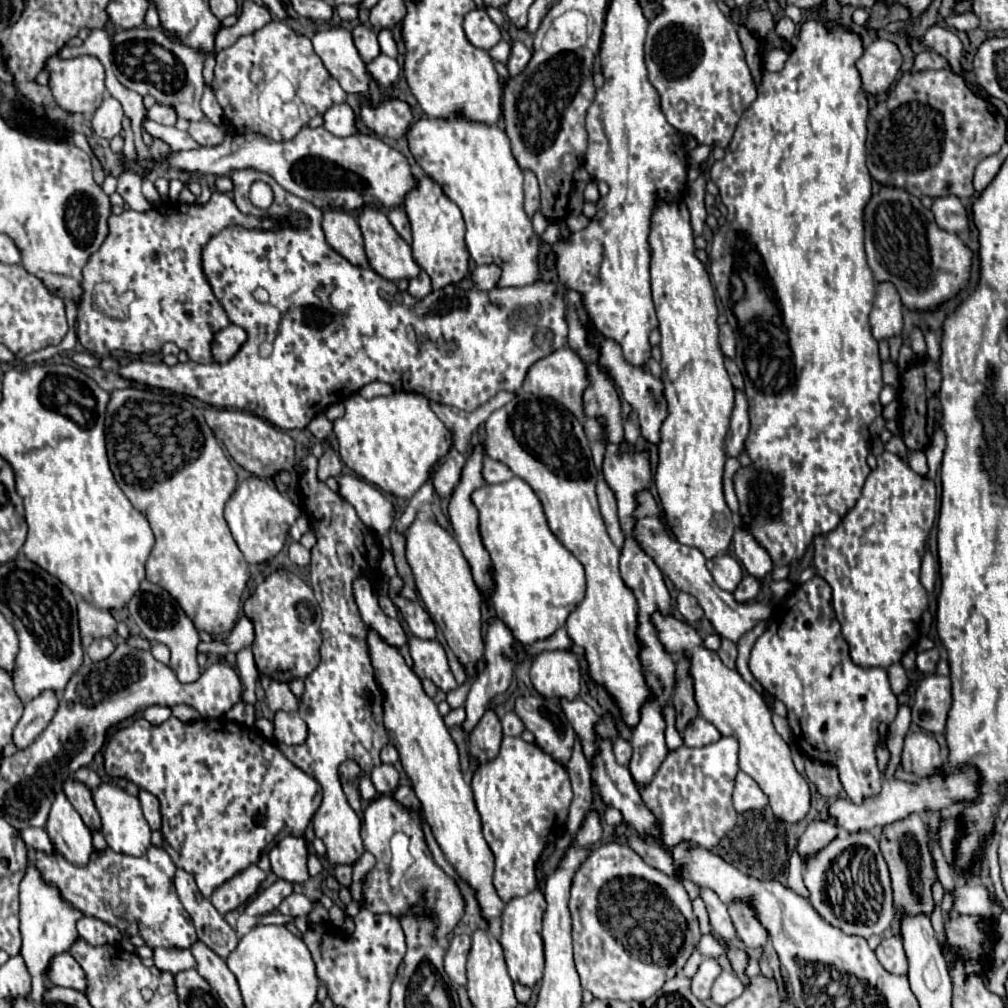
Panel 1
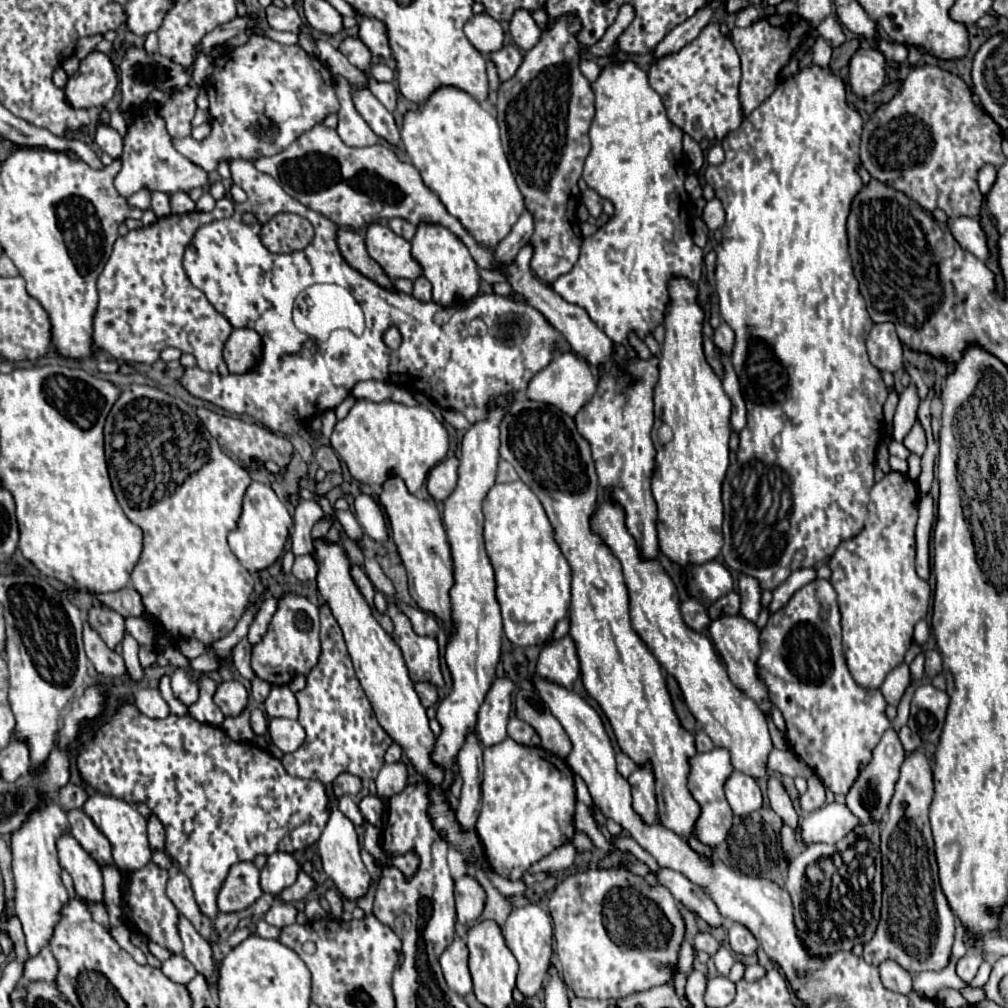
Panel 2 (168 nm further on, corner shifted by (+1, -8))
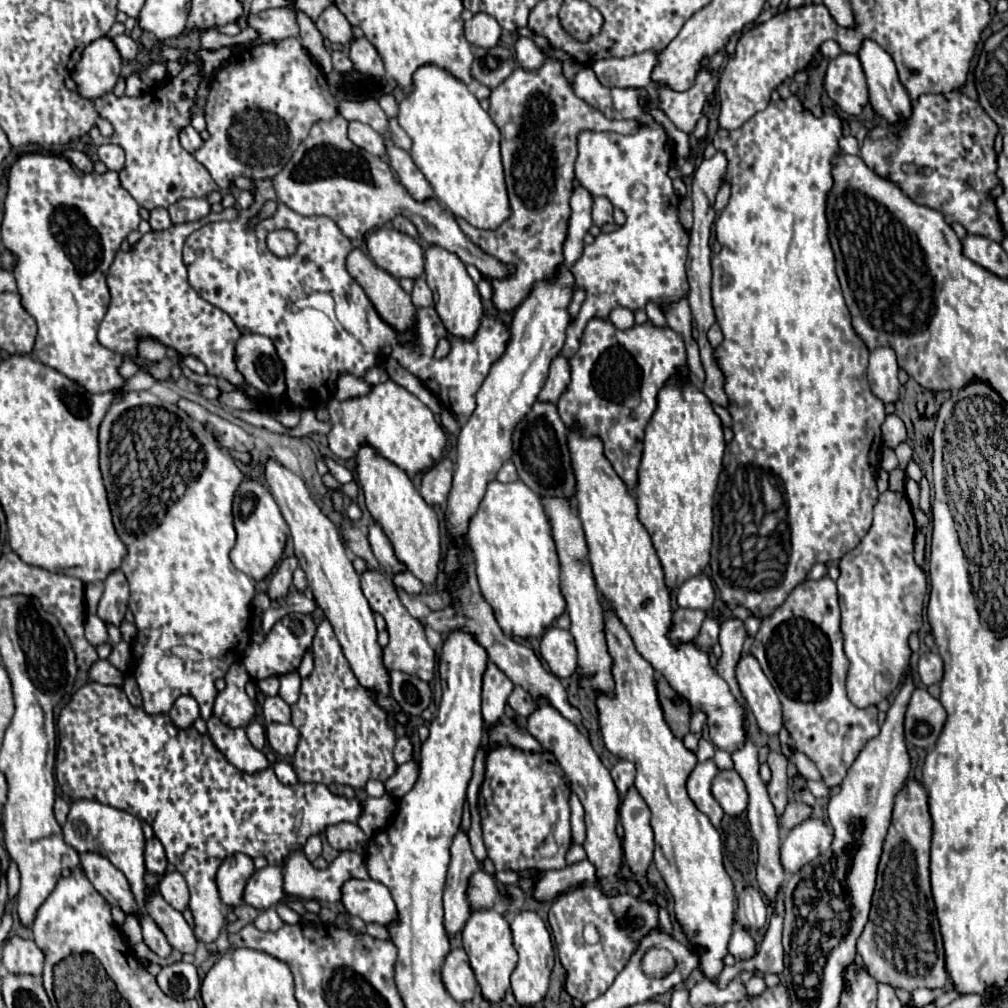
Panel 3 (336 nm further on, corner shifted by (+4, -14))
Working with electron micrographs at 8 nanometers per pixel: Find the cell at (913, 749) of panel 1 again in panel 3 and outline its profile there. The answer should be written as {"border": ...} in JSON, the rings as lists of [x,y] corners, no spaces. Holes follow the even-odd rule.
{"border":[[[909,780],[895,798],[893,818],[879,862],[869,924],[857,942],[857,954],[861,954],[865,968],[877,982],[887,982],[909,992],[917,988],[939,988],[949,980],[943,936],[931,896],[929,844],[931,816],[927,808],[927,790],[921,782]]]}

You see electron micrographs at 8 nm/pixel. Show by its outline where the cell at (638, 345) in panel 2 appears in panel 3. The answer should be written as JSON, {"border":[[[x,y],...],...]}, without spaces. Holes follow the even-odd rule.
{"border":[[[615,308],[609,316],[611,324],[619,330],[629,330],[635,326],[635,320],[633,320],[633,312],[627,312],[627,308]]]}

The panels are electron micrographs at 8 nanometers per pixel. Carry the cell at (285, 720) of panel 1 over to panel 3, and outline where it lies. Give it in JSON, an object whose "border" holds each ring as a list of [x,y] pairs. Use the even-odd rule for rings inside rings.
{"border":[[[271,722],[271,724],[267,724],[265,732],[267,732],[267,740],[269,740],[271,748],[277,754],[281,754],[285,758],[293,756],[295,748],[297,748],[297,742],[299,742],[299,730],[293,724]]]}

